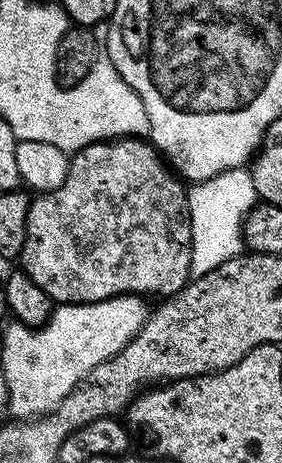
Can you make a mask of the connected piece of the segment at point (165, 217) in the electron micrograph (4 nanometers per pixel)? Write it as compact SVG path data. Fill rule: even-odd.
M117 137L115 141L96 141L82 147L71 154L62 187L32 197L26 243L18 264L52 302L62 305L89 305L125 295L167 299L193 276L188 189L147 140Z

